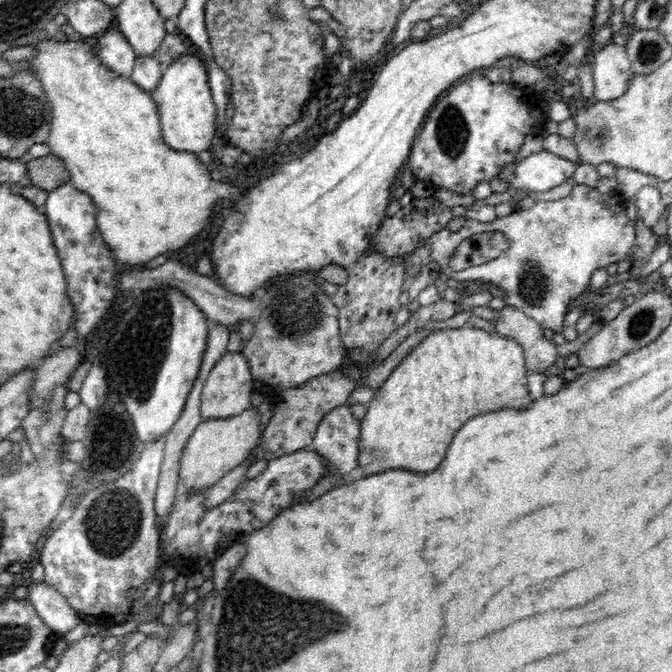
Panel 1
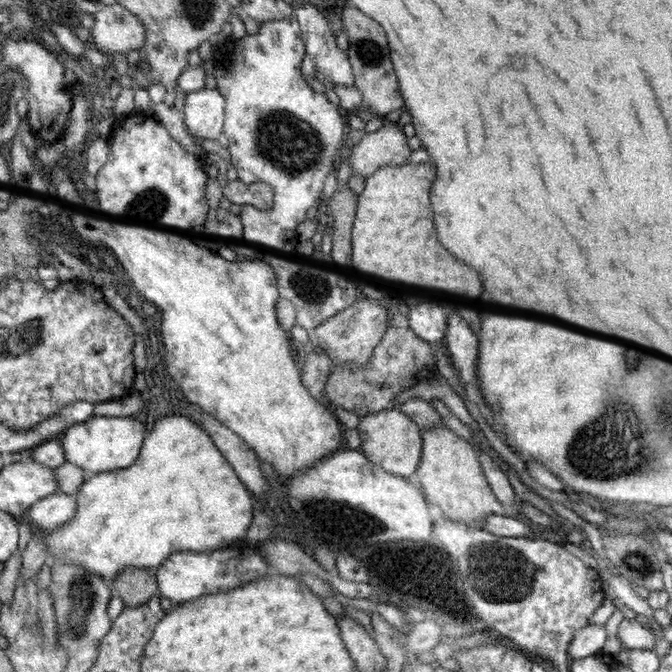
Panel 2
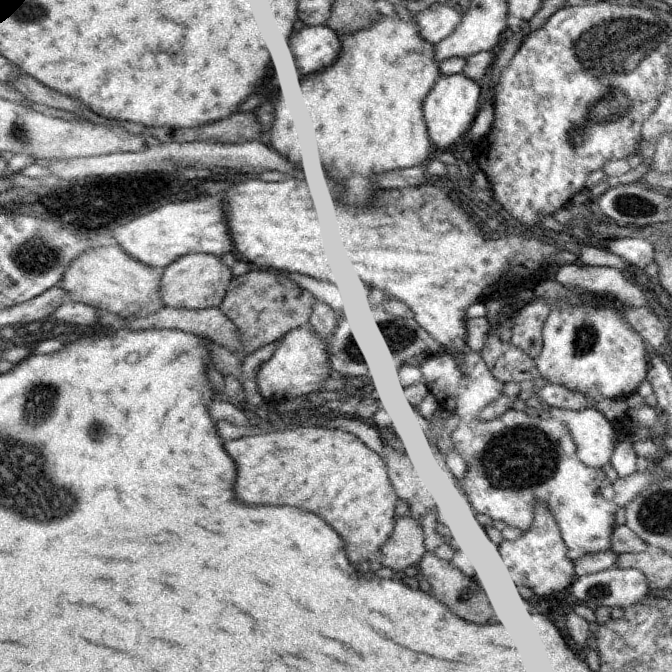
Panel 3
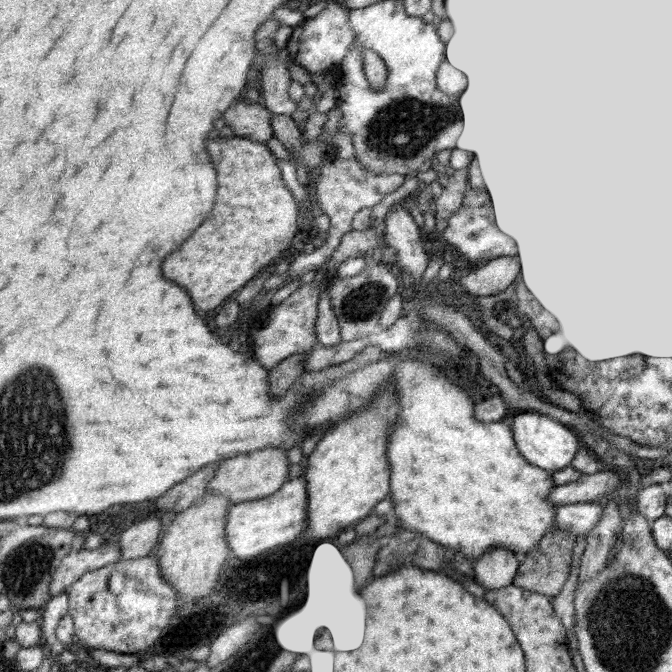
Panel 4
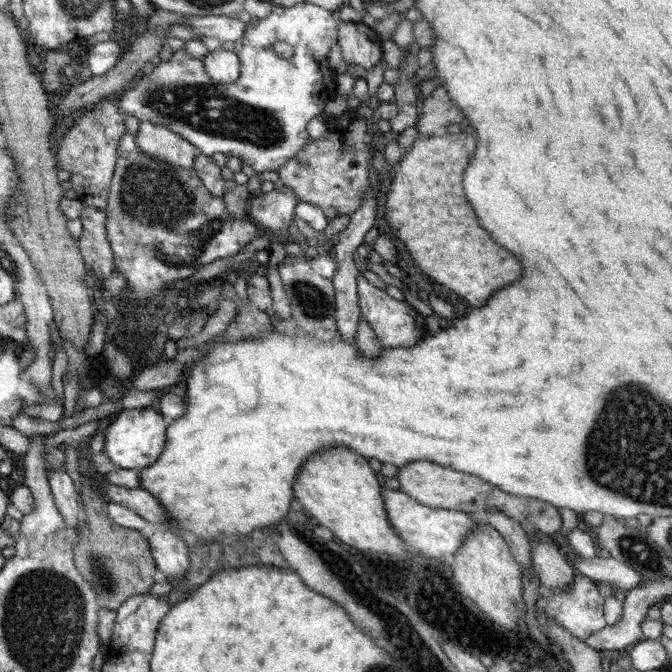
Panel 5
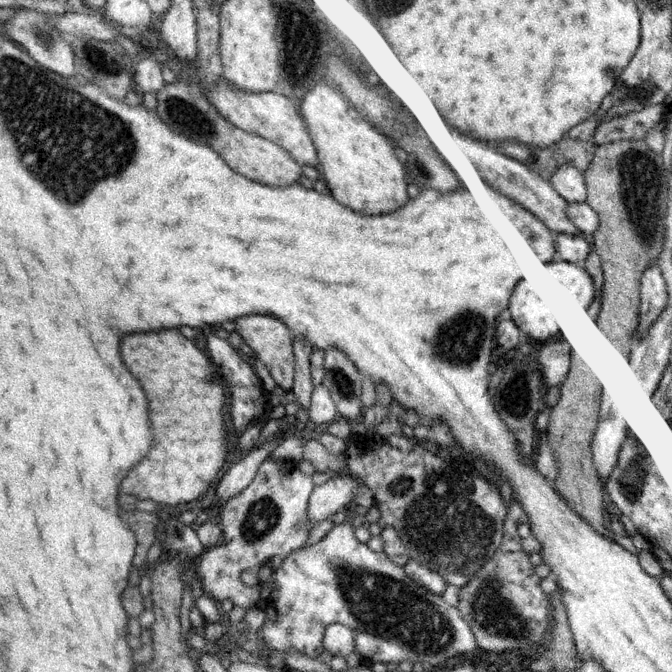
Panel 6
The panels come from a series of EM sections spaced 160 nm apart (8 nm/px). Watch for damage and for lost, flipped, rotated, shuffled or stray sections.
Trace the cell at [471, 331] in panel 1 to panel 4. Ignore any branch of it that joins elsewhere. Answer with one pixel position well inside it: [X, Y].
[254, 220]

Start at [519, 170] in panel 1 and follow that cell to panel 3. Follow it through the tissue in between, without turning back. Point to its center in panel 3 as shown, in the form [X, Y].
[594, 438]

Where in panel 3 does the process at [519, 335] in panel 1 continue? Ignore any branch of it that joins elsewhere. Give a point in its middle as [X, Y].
[404, 547]

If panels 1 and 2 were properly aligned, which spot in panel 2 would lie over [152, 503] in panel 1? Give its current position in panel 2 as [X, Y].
[482, 529]

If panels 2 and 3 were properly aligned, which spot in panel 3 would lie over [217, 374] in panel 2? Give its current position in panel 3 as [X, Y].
[412, 216]

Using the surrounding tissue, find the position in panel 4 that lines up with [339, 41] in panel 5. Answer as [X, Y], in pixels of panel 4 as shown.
[332, 41]

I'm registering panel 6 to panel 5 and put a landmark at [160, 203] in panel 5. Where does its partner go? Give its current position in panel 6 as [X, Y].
[454, 523]

